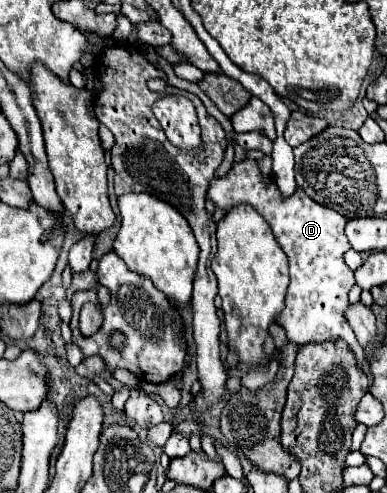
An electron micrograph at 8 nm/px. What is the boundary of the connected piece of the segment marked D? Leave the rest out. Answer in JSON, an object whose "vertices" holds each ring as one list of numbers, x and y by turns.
{"vertices":[[237,161,225,177,215,177,211,181,207,197,225,211,237,203,249,203,271,225,277,243,289,259,291,283,287,289,287,301,275,321,285,329,287,339,297,345,343,339,353,349,359,365,363,367,365,349,361,349,361,345,355,339,355,333,349,329,349,323,343,317,343,311,349,307,347,293,355,285,353,271,343,261,345,251,351,249,349,239,345,237,347,219,341,213,309,199,309,195,305,195,301,187,297,187,293,197,283,199,277,185,273,181,265,183,259,175,261,173,257,161]]}

